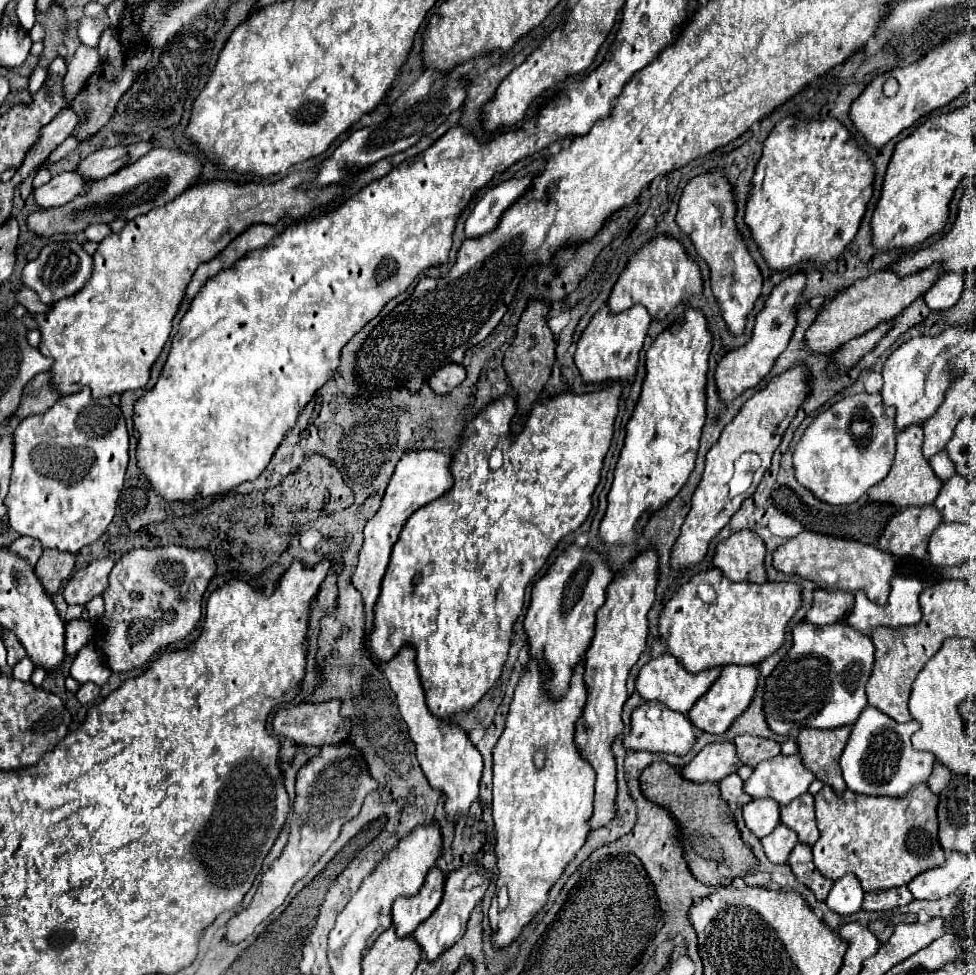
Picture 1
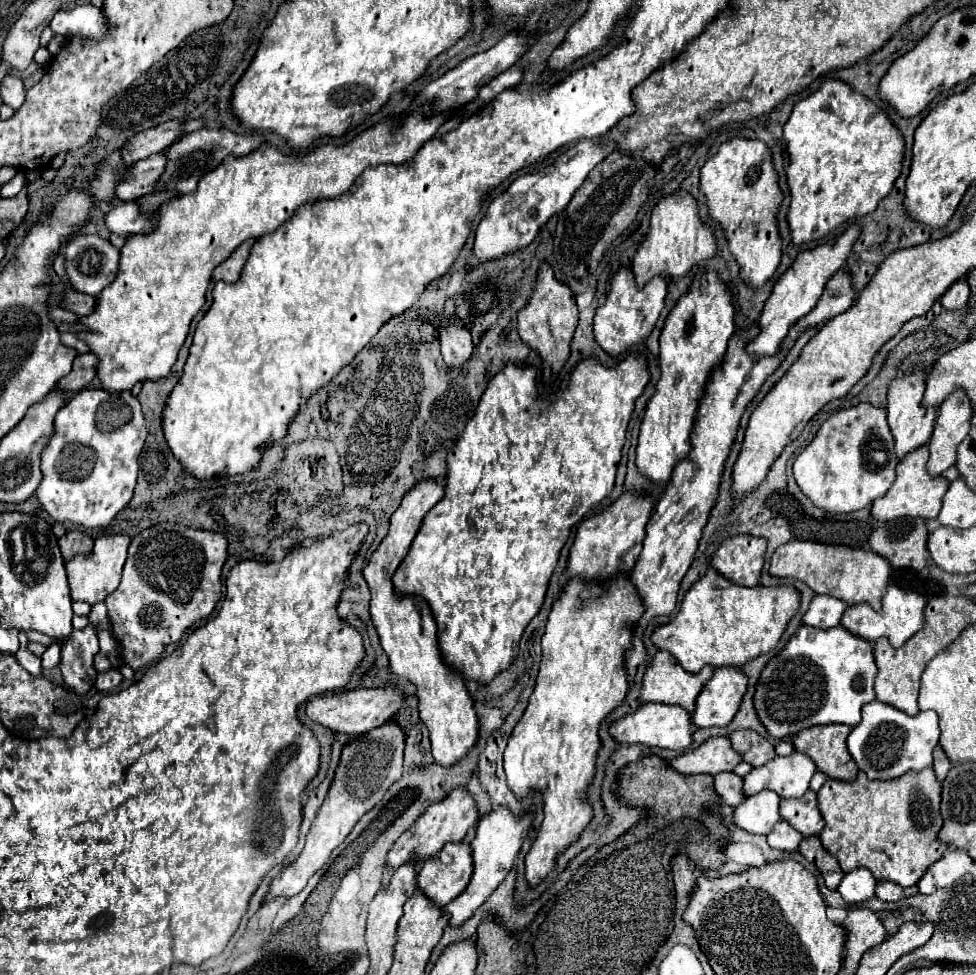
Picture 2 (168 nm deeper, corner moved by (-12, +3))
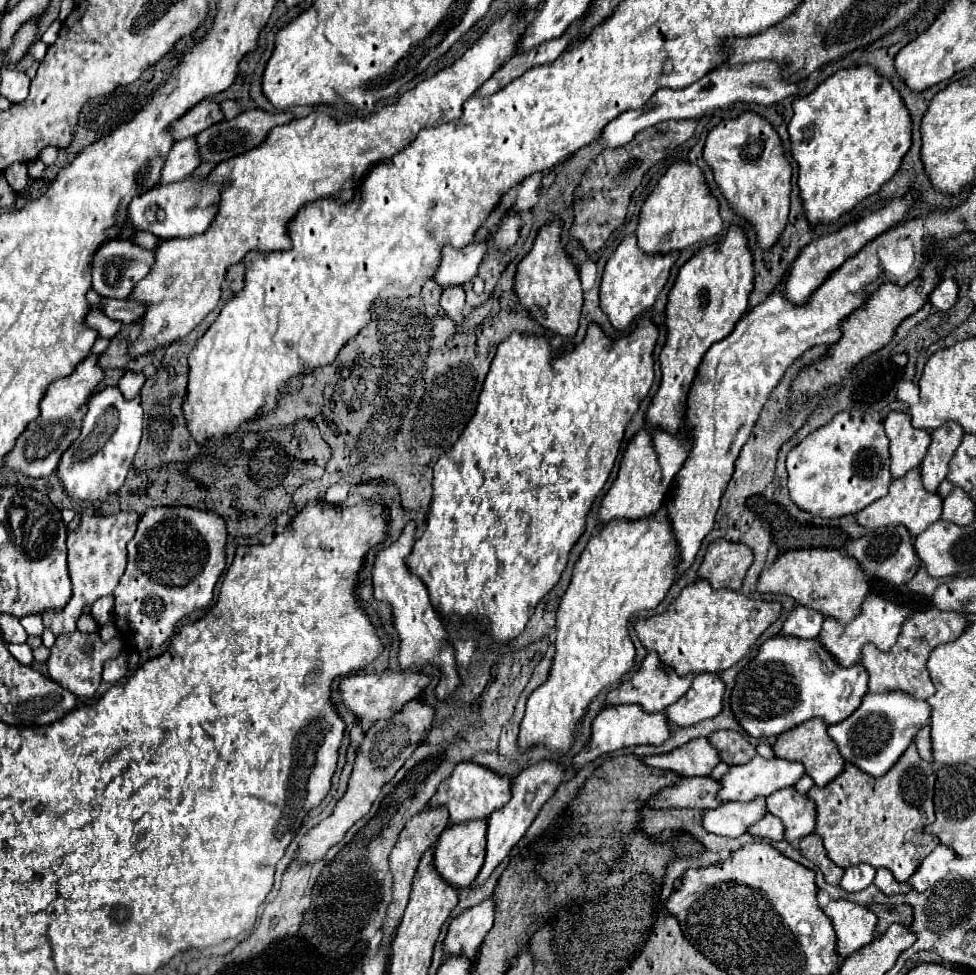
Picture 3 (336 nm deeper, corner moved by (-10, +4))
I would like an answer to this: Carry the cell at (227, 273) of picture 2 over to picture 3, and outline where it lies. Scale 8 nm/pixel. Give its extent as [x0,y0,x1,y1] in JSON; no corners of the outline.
[225,263,245,293]

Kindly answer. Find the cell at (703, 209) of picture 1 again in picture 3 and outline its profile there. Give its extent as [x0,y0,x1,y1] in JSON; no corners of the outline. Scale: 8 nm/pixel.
[703,111,791,249]

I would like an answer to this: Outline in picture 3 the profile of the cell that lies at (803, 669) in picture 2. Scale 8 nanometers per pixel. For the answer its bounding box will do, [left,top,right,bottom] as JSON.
[729,635,867,739]

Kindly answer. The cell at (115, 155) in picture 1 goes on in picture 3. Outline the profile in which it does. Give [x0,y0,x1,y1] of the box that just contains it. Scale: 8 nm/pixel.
[171,101,223,141]

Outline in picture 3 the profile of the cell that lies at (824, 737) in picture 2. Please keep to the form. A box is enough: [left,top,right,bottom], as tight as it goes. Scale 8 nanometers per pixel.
[773,719,843,787]

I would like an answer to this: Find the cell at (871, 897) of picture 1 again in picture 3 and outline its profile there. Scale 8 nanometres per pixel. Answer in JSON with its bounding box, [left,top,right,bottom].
[873,867,909,895]

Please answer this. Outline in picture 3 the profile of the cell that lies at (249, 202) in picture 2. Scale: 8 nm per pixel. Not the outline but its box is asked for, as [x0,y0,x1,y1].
[129,9,529,357]

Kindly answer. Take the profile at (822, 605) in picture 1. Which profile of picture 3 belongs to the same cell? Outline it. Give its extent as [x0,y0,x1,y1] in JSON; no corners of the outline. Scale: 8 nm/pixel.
[779,607,823,639]

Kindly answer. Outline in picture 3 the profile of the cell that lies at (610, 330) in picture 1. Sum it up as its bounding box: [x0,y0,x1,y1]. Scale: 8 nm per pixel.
[601,233,679,329]

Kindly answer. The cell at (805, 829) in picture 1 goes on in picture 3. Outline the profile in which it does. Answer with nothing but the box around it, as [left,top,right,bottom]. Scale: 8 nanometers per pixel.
[767,787,817,843]

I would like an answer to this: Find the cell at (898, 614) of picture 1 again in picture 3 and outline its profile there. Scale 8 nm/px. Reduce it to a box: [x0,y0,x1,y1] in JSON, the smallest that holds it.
[817,595,909,667]

